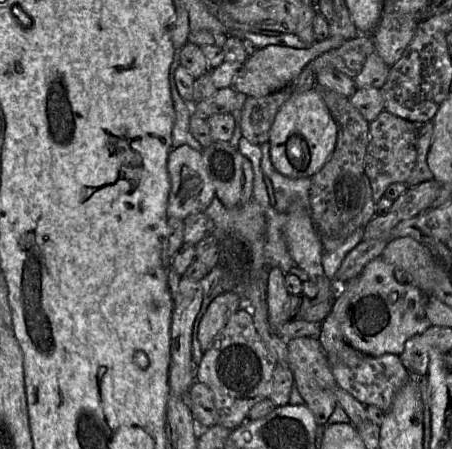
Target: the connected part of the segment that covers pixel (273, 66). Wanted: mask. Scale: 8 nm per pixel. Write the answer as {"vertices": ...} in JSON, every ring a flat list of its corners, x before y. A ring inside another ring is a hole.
{"vertices":[[331,36,323,41,316,41,306,49,295,49,287,46,269,45,248,56,244,63,242,72,233,83,236,92,241,92,247,96,260,97,274,93,290,84,295,80,307,66,307,64,319,57,321,54,341,47,345,40,342,37]]}

